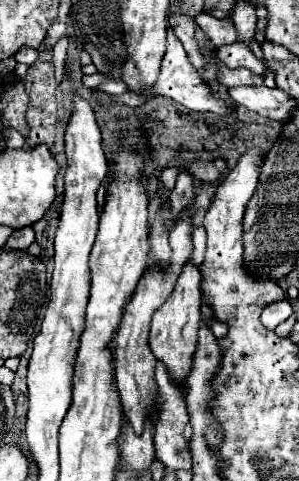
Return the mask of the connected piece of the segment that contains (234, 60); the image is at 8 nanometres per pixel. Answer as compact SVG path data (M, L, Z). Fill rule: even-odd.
M235 42L235 44L227 44L227 46L221 46L219 48L219 60L229 66L229 68L249 68L253 74L257 76L265 76L267 74L267 68L261 64L261 60L249 50L247 44L241 44L241 42Z

